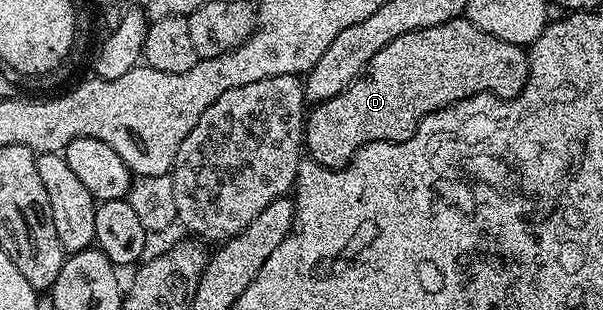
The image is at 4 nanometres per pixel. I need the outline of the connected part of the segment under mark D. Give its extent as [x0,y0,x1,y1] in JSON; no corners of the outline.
[304,16,529,169]

